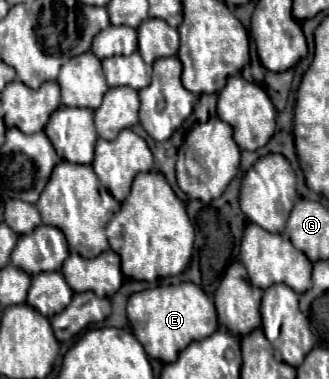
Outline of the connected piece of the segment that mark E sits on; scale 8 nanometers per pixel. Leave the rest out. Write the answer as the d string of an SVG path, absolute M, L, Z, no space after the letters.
M179 283L169 287L145 289L141 293L133 293L127 303L129 325L145 347L147 355L159 359L163 363L171 363L177 355L191 343L203 337L209 337L217 331L217 313L213 301L205 295L205 291L195 283Z

